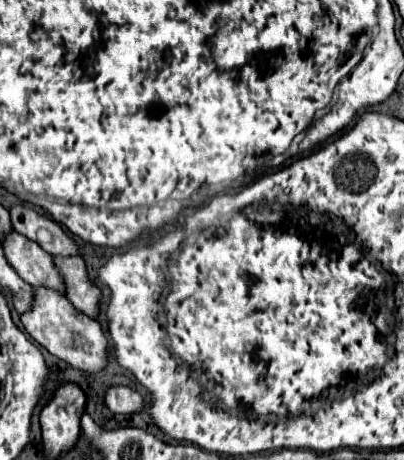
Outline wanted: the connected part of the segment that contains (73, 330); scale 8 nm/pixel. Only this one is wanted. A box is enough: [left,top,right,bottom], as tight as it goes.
[21,287,109,373]

